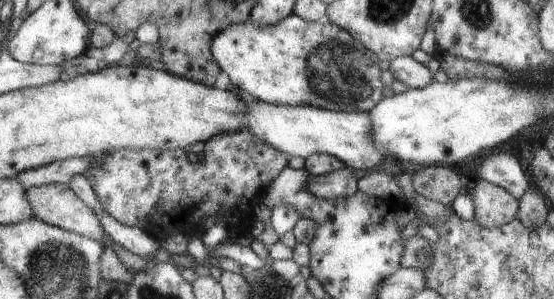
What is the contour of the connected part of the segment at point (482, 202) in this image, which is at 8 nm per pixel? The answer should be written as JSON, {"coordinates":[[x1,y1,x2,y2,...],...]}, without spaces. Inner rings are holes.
{"coordinates":[[476,180,472,194,474,222,486,228,505,225,517,216,520,204,504,188]]}

